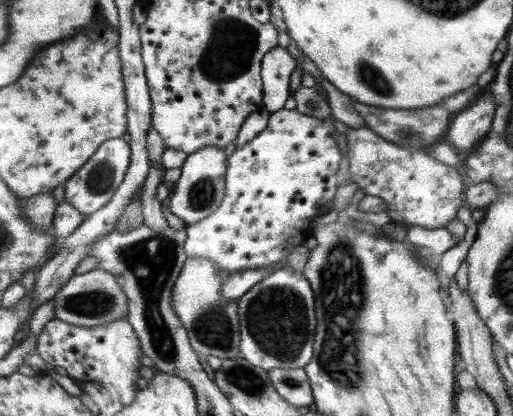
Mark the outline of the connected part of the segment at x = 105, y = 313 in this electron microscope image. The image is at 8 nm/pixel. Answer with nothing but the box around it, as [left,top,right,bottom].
[52,269,128,327]

